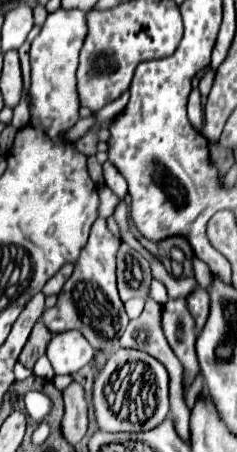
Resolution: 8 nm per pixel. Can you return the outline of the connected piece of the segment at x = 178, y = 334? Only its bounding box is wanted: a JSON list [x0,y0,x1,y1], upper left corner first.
[162,298,200,378]

